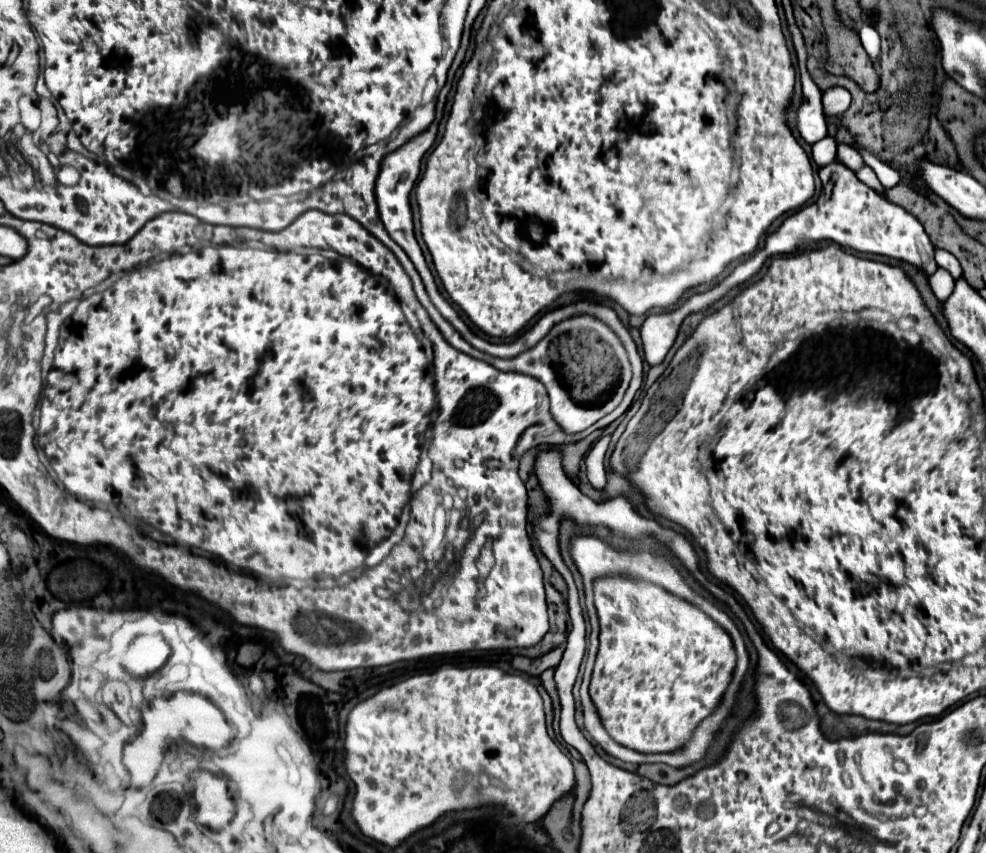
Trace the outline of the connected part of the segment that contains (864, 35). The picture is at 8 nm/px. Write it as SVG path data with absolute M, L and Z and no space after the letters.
M864 23L859 26L858 34L865 51L876 63L881 52L881 39L878 32L868 23Z

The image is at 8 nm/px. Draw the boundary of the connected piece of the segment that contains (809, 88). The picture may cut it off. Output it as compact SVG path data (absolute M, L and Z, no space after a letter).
M798 60L798 72L800 72L800 82L802 82L802 104L798 108L798 116L796 116L796 128L800 132L800 136L814 144L818 140L822 140L824 136L828 136L828 126L838 126L842 120L842 114L836 116L828 116L822 112L822 94L816 88L814 80L810 78L804 62Z

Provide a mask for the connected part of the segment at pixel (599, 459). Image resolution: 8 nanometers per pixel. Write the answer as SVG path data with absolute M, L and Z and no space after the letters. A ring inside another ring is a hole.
M602 436L584 459L588 480L596 490L604 488L604 484L606 484L604 458L606 450L608 450L608 444L610 444L610 436Z

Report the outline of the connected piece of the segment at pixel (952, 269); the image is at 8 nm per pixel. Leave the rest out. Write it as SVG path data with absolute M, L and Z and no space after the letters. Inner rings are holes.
M936 249L935 260L938 266L947 270L955 281L962 276L963 272L960 263L957 258L948 251Z

